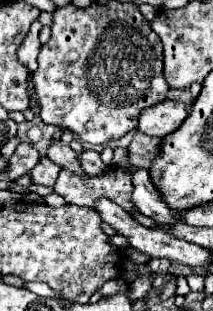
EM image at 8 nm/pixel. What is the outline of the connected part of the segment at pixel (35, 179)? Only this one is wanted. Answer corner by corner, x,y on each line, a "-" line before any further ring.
48,158
44,162
40,162
40,166
32,168
28,172
32,184
42,184
42,186
54,186
56,182
56,174
60,172
60,168
54,162
48,162

